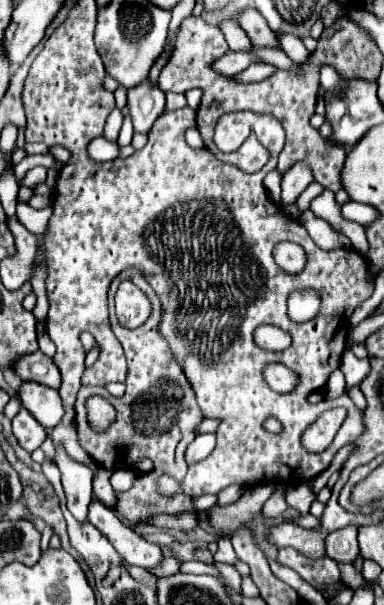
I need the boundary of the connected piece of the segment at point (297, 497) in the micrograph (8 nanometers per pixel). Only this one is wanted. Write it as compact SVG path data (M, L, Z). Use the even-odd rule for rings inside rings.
M296 483L296 485L290 485L288 487L288 493L286 493L286 503L290 507L294 507L298 513L308 513L312 501L316 499L310 483Z

